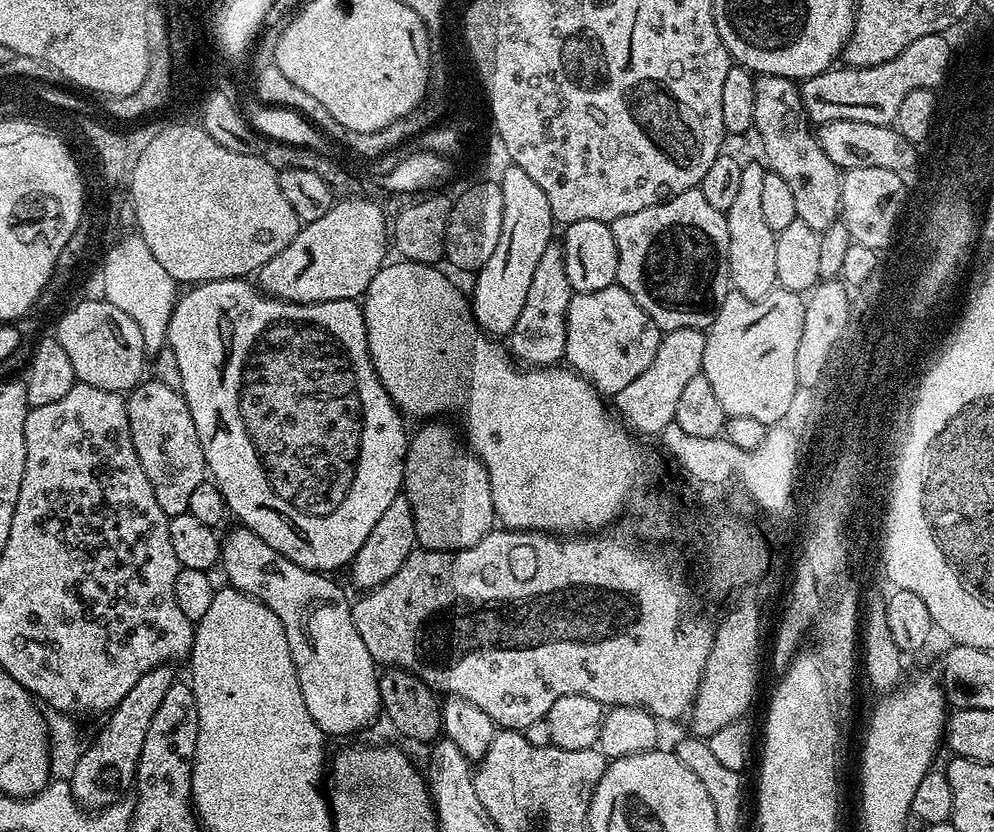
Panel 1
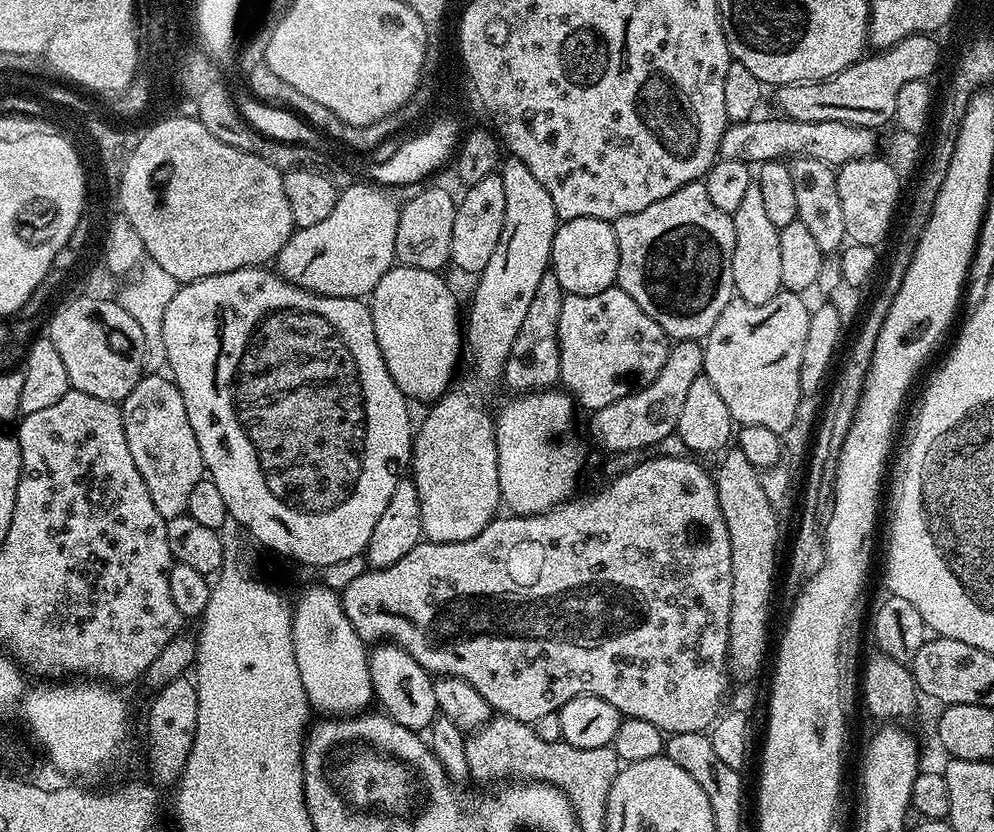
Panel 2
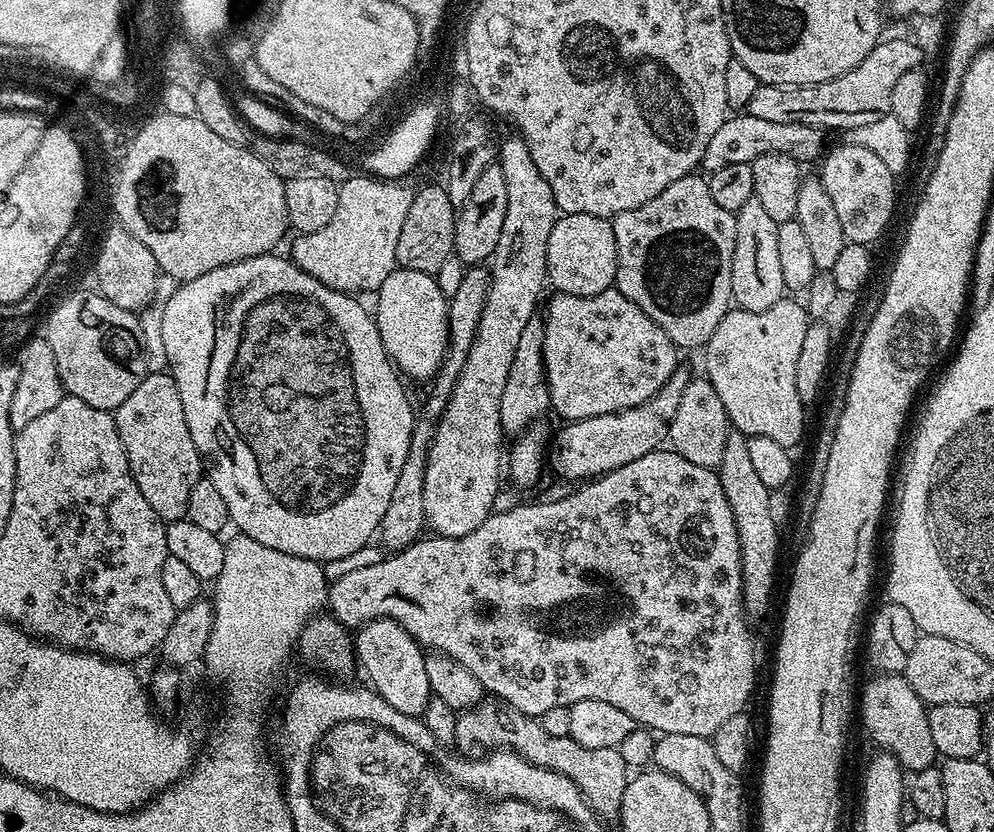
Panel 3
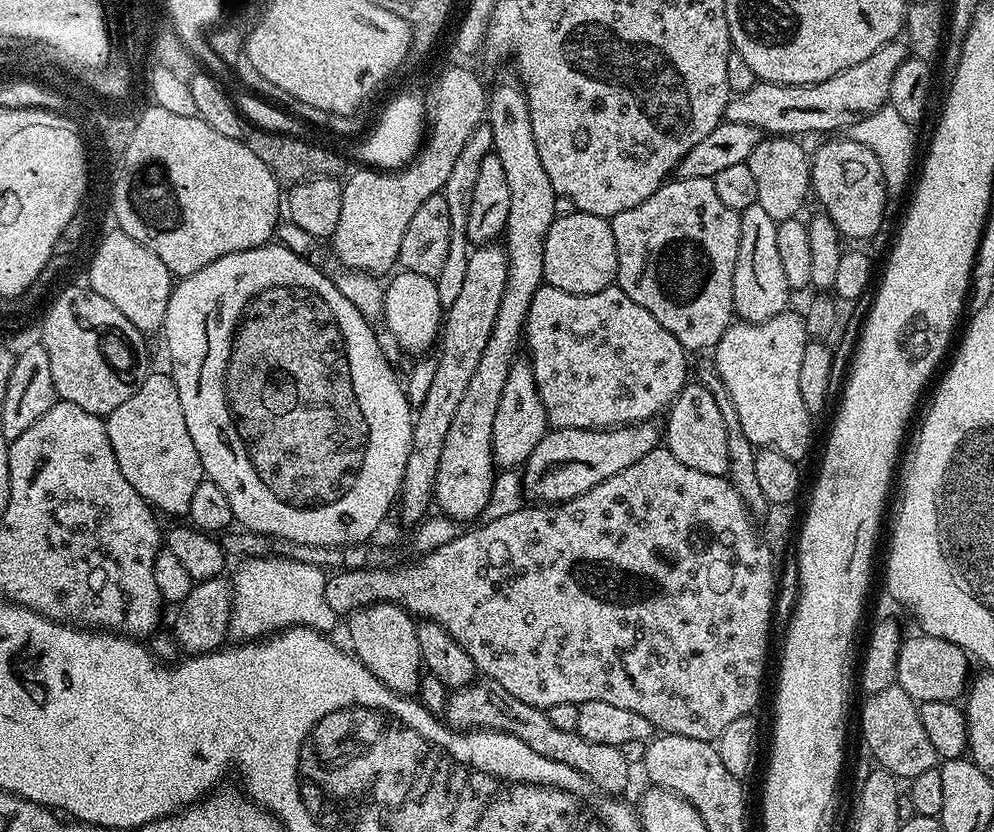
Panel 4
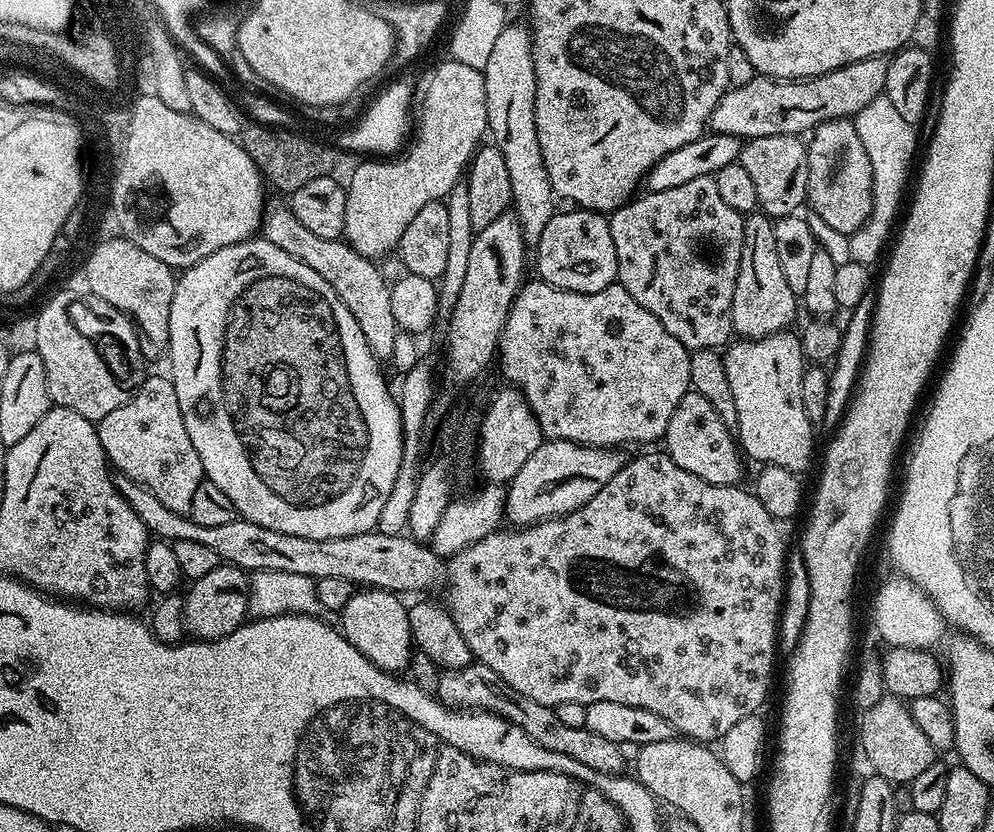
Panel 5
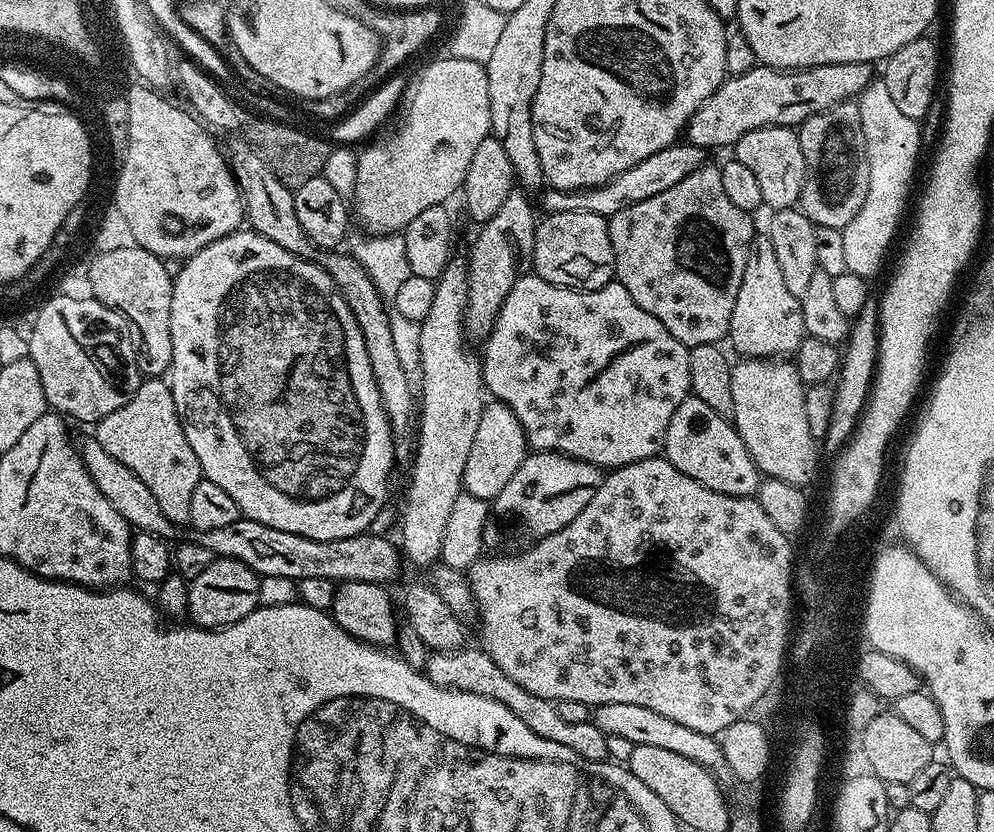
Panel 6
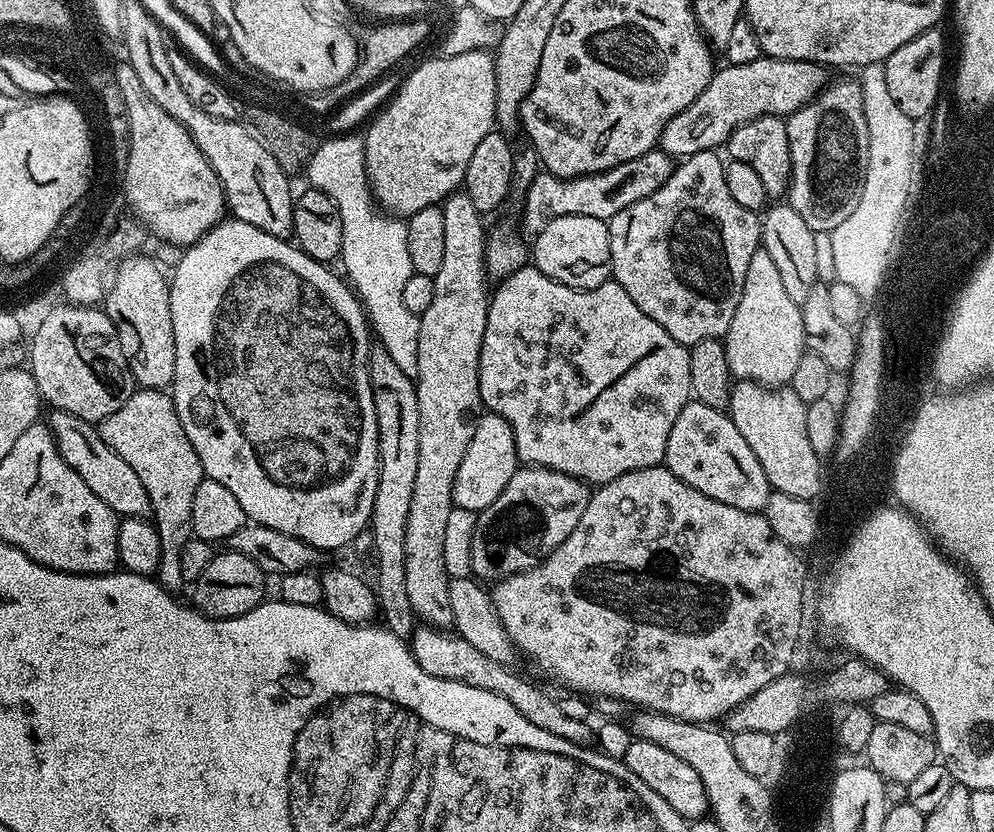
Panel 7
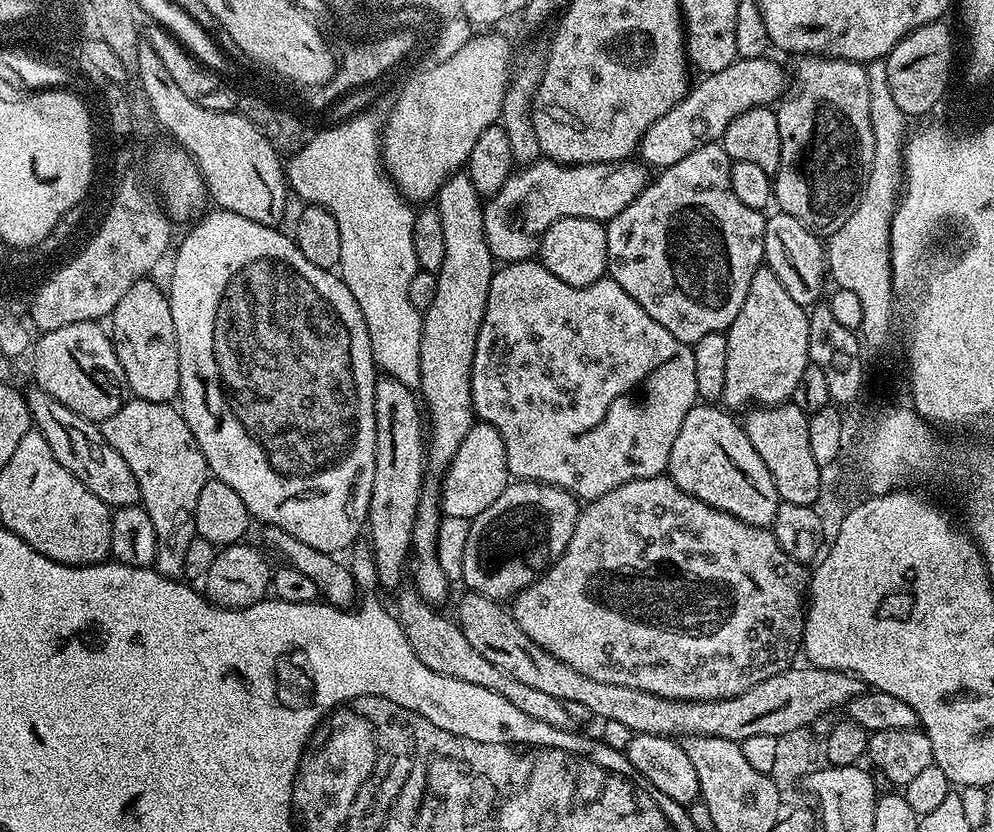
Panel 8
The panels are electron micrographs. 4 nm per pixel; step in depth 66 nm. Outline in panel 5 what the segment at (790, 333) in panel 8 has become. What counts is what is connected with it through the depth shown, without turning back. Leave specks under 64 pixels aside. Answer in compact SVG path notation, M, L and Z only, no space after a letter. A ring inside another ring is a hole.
M763 214L744 216L744 241L742 242L742 262L738 266L738 282L734 286L734 302L732 303L732 330L737 337L757 340L775 332L783 332L796 316L798 308L797 293L786 286L786 277L782 275L782 266L778 262L778 250L774 243L774 223Z

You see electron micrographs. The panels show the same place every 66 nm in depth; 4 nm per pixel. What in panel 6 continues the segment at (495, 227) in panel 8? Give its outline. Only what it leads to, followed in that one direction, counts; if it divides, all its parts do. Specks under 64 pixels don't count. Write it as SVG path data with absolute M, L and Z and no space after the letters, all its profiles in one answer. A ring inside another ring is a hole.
M687 142L671 144L666 150L658 150L658 154L650 154L650 158L642 158L638 166L630 166L630 170L622 170L610 182L599 184L596 188L585 188L583 192L557 192L548 190L543 193L545 213L550 212L589 212L610 218L625 204L646 202L646 198L654 198L654 194L662 194L662 190L670 190L674 182L682 182L686 174L692 174L706 163L705 149Z

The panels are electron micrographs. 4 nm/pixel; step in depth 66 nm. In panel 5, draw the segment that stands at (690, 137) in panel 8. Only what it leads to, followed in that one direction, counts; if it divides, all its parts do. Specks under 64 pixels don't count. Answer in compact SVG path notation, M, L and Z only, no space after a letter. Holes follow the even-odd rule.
M871 56L838 70L830 70L821 76L812 76L808 80L773 80L770 76L758 74L750 82L746 82L746 86L729 87L724 93L718 106L714 106L712 111L711 131L750 141L754 138L766 138L766 134L808 134L827 120L855 118L862 106L870 106L870 102L874 102L874 98L883 93L887 69L888 60L885 57Z

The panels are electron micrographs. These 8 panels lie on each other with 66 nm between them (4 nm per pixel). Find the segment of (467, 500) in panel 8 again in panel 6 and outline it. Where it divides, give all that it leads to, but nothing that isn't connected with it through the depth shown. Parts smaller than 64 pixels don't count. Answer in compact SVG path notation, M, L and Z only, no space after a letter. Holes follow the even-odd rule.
M499 402L485 403L482 418L478 418L478 430L474 433L474 446L470 446L470 458L466 458L463 491L487 502L495 500L498 494L502 494L506 482L514 478L514 470L522 466L529 452L524 427L518 422L514 410Z

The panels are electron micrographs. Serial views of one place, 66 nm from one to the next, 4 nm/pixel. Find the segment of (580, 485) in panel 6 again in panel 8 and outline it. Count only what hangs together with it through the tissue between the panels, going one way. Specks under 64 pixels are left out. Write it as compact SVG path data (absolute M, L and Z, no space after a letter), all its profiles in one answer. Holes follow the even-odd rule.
M516 480L515 482L509 483L508 488L502 490L502 494L498 494L494 506L486 506L486 510L482 510L482 514L478 514L471 521L469 537L466 540L465 553L462 557L462 574L464 576L462 579L463 587L467 589L467 591L477 592L491 600L498 600L501 602L511 601L522 590L529 588L535 580L539 580L540 575L563 554L566 550L566 546L570 542L570 538L574 534L574 526L580 517L580 510L581 505L578 503L577 497L566 490L555 488L553 484L540 484L537 480Z

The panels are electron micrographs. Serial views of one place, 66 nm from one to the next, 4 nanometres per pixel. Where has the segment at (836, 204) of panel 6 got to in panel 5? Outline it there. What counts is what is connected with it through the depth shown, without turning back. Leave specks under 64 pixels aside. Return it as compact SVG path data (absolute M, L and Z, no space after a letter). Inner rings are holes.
M827 120L822 122L817 128L812 129L806 140L808 146L808 199L807 207L816 211L816 216L829 228L832 232L841 232L844 238L857 232L868 220L869 214L872 212L872 171L870 170L870 158L866 158L866 149L862 146L862 138L858 138L858 130L854 130L852 120Z

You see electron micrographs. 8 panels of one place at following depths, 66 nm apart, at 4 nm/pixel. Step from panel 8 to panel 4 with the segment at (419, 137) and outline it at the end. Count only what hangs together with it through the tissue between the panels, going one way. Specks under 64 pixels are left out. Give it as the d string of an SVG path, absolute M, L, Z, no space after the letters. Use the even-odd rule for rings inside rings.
M450 66L446 74L435 77L430 92L430 127L426 132L426 143L420 148L418 155L407 167L399 171L379 171L371 167L361 167L342 184L342 214L338 218L338 226L330 238L332 252L340 259L339 263L346 268L356 268L359 272L391 273L397 267L402 246L402 234L406 234L406 226L410 226L410 218L414 218L418 206L426 202L426 198L440 194L446 186L446 180L458 154L466 145L467 139L486 116L486 88L484 84L468 68Z

